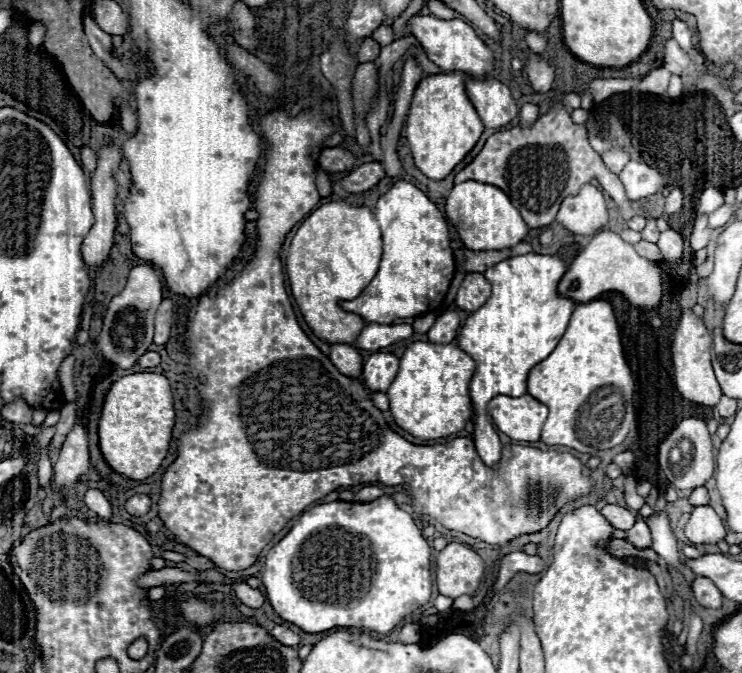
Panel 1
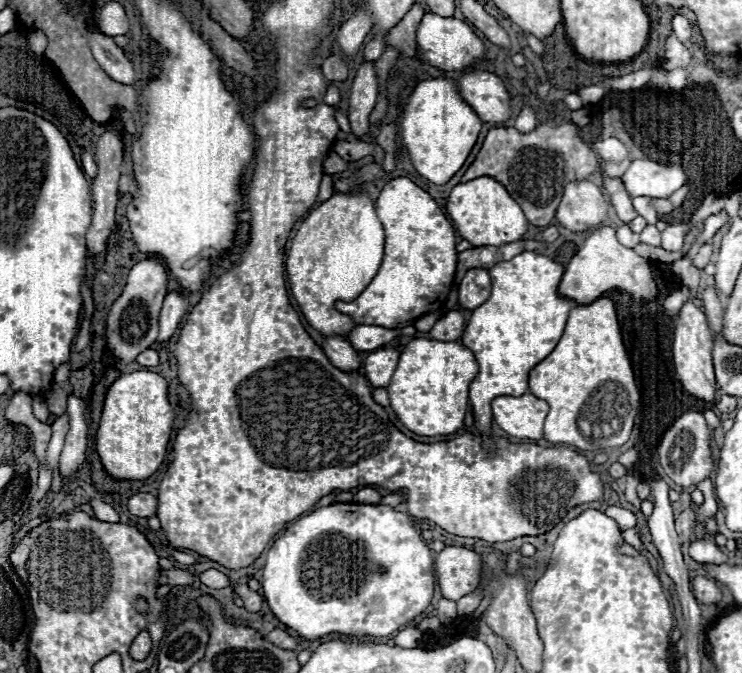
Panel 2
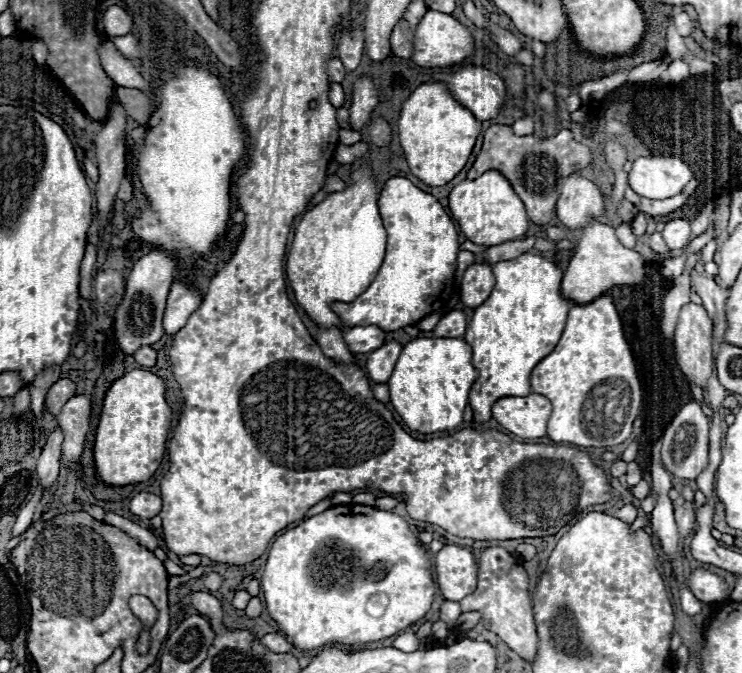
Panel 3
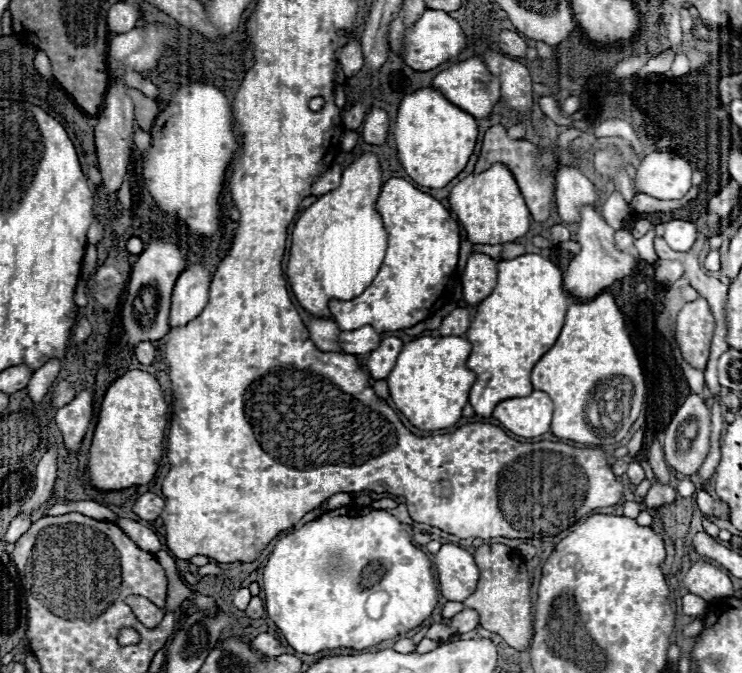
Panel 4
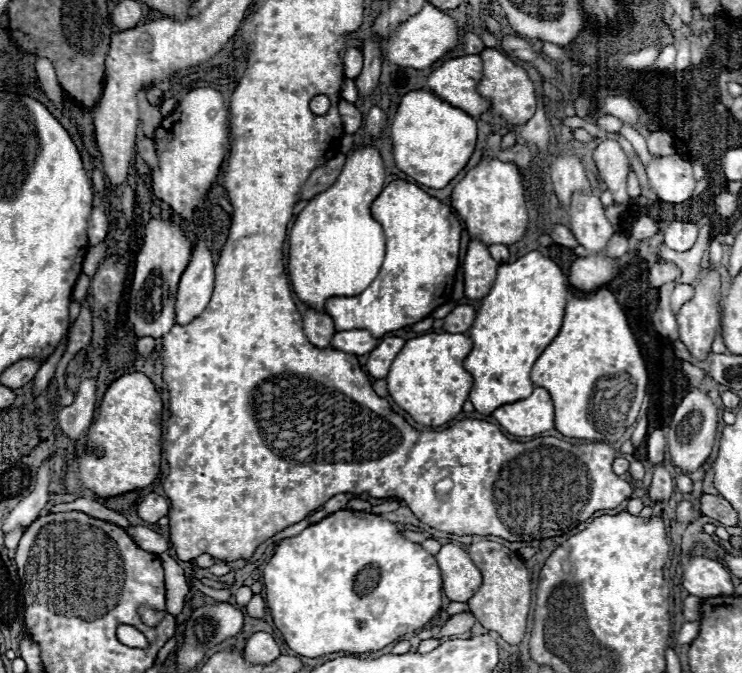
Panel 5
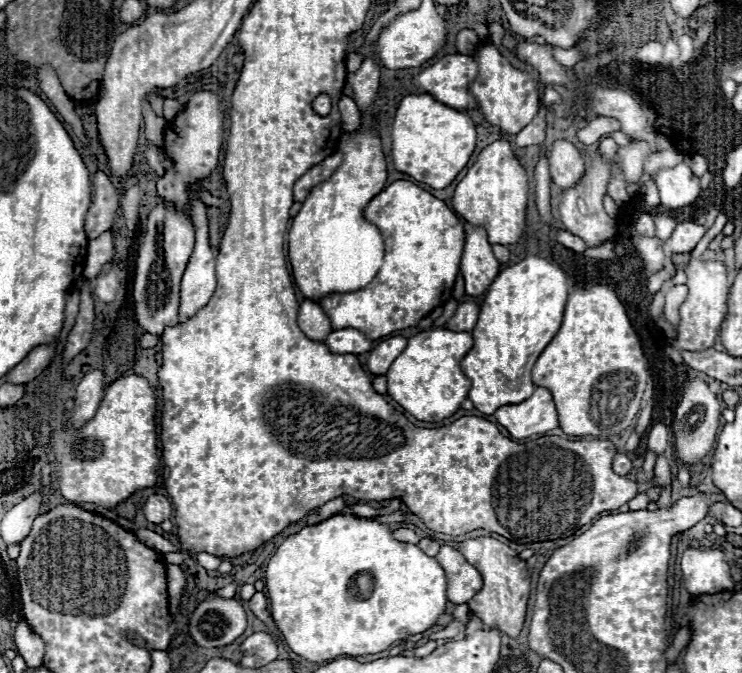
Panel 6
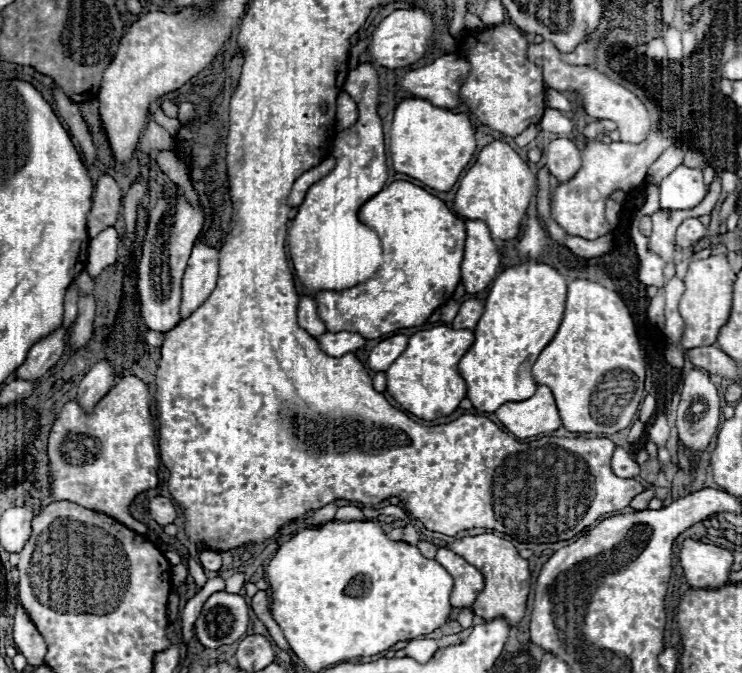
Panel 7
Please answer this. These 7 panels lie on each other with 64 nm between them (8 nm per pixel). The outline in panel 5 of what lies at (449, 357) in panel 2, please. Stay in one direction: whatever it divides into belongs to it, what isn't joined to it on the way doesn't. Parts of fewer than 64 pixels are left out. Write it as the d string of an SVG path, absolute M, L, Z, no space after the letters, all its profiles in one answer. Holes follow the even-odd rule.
M422 334L406 342L402 352L390 366L386 376L388 392L392 400L406 410L418 424L442 426L462 412L462 404L468 400L472 388L472 376L464 370L462 362L472 350L468 334Z

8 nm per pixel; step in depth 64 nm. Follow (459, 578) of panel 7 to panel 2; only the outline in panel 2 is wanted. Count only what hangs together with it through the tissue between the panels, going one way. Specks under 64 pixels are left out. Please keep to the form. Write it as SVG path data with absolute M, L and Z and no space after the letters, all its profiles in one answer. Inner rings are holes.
M446 546L436 556L436 576L442 596L448 600L460 600L474 592L480 584L482 560L476 552L460 546Z

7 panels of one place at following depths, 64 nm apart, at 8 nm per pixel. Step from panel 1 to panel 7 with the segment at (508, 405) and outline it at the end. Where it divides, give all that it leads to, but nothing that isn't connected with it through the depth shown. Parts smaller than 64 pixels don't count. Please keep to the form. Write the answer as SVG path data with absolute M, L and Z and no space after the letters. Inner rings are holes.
M538 386L536 394L522 402L506 402L496 410L498 420L516 436L530 438L562 426L550 388Z

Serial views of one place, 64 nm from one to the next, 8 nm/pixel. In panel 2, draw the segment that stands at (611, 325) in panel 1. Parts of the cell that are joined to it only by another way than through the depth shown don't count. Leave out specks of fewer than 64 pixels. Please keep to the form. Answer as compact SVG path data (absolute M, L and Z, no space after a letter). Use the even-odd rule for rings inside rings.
M600 298L592 304L580 304L570 310L566 330L558 346L530 372L530 392L550 404L550 412L544 422L544 438L554 444L568 444L580 450L600 450L622 446L630 438L640 406L640 390L636 386L632 364L622 342L612 300Z

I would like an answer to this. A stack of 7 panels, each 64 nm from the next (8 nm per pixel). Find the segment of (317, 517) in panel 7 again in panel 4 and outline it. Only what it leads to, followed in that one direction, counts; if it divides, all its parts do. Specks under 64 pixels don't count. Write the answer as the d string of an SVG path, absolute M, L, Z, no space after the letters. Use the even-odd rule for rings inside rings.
M338 492L334 494L328 502L326 502L326 510L336 510L336 508L342 508L342 506L348 506L352 502L352 496L346 494L346 492Z

